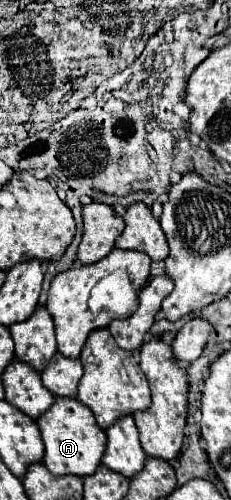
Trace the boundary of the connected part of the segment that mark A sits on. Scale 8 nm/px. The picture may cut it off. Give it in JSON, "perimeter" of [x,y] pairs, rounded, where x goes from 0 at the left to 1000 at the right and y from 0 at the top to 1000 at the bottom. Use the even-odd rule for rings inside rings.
{"perimeter":[[[234,796],[216,820],[199,820],[156,844],[199,892],[182,924],[234,952],[372,952],[416,944],[459,896],[459,864],[416,852],[424,844],[372,808],[338,804],[329,796]]]}

